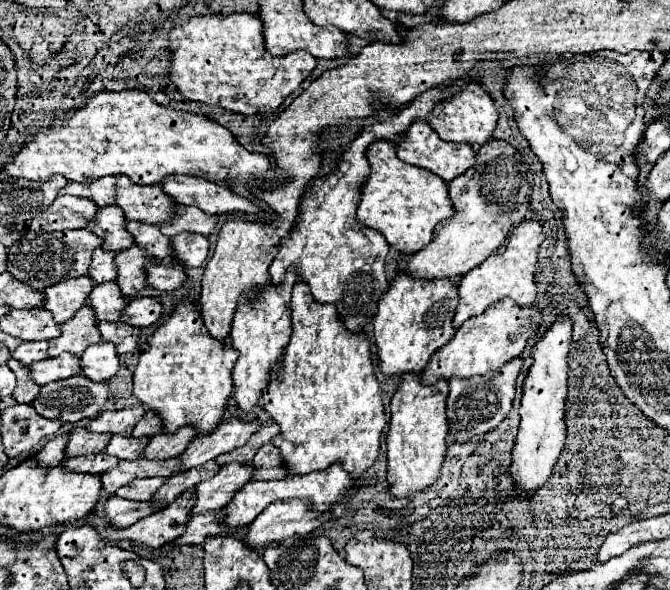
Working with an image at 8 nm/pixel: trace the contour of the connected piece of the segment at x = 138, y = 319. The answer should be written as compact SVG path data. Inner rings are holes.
M146 296L146 298L134 298L128 302L122 322L138 326L138 328L146 328L146 326L154 324L160 316L162 316L160 300Z

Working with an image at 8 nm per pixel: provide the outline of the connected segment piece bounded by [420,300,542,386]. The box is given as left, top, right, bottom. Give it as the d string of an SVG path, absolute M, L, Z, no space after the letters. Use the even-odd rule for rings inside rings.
M500 300L498 304L490 306L480 316L466 320L452 340L442 346L422 370L422 384L434 384L436 380L444 378L470 378L470 376L484 376L486 372L500 372L502 364L510 362L512 358L520 356L528 338L538 330L542 318L536 306L518 308L512 300Z

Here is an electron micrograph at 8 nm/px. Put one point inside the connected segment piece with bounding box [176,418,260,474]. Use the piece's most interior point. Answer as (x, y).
(229, 435)

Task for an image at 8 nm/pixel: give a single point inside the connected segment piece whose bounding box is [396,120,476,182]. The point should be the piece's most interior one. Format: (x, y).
(420, 146)

